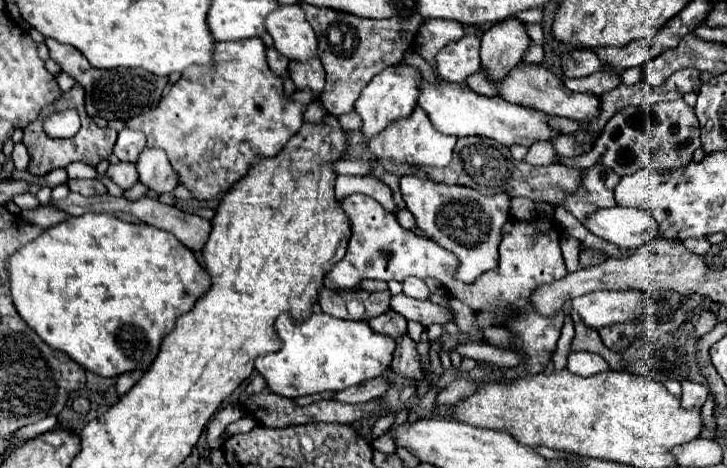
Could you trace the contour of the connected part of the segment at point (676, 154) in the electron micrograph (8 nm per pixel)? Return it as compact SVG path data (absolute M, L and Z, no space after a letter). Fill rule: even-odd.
M685 100L659 102L649 108L623 108L605 124L605 132L593 142L593 150L575 158L563 158L557 154L557 163L573 168L589 168L603 164L613 168L619 176L633 174L641 168L653 170L671 170L683 168L693 160L693 152L701 146L699 124L693 108Z

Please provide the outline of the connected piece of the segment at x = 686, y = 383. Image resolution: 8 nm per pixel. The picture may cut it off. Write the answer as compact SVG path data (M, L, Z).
M681 380L681 386L683 386L683 394L681 394L681 400L683 400L683 408L701 408L709 390L703 386L703 384L697 384L693 380Z

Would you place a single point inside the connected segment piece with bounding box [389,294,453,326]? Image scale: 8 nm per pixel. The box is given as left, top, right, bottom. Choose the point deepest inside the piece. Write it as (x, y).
(425, 312)

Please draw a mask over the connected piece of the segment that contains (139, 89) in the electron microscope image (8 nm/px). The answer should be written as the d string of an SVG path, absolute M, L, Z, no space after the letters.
M47 38L45 44L51 52L51 58L55 62L59 62L63 72L73 76L85 88L85 92L87 92L85 94L85 108L87 108L87 114L91 118L101 116L105 120L129 120L133 116L139 116L141 112L153 110L153 98L155 98L155 108L163 98L163 90L167 88L167 76L155 76L155 96L153 96L153 74L141 72L141 68L135 68L135 70L131 70L131 68L97 70L85 60L85 56L81 56L81 52L77 52L77 48L63 46L51 38Z

